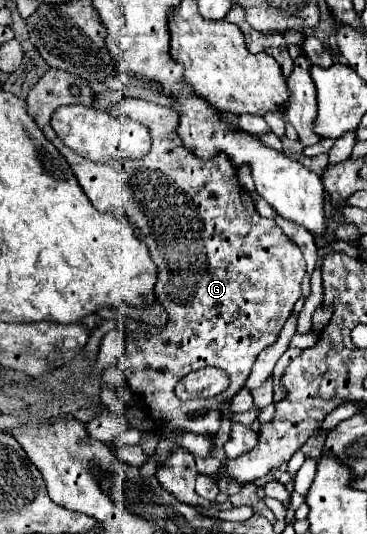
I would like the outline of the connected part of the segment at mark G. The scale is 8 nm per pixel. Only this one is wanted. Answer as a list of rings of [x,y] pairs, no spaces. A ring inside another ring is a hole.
[[[50,68],[50,70],[38,80],[38,84],[30,90],[26,102],[28,102],[28,112],[30,112],[30,114],[34,116],[34,120],[40,124],[40,128],[42,128],[44,134],[46,134],[46,138],[52,140],[52,142],[56,144],[58,152],[70,162],[70,166],[72,166],[72,170],[74,170],[74,174],[76,174],[76,178],[78,178],[78,182],[80,182],[84,194],[86,194],[86,196],[92,200],[92,204],[94,204],[98,210],[102,210],[102,212],[118,212],[118,210],[120,210],[120,212],[132,222],[138,240],[142,240],[144,244],[148,244],[150,258],[152,258],[152,262],[154,262],[156,268],[158,268],[158,280],[156,280],[154,290],[156,290],[158,300],[162,302],[162,306],[166,308],[166,312],[168,312],[168,316],[170,316],[170,318],[168,318],[168,324],[162,326],[162,328],[158,328],[158,332],[146,332],[146,324],[144,324],[144,322],[136,322],[134,326],[128,326],[128,322],[126,322],[126,324],[124,324],[124,328],[126,328],[126,350],[124,350],[124,354],[122,354],[120,360],[118,360],[118,366],[120,366],[120,370],[124,372],[124,376],[126,376],[130,388],[132,388],[134,392],[138,392],[138,400],[136,400],[136,402],[138,402],[140,406],[148,408],[148,412],[150,412],[152,416],[156,416],[156,418],[162,420],[162,424],[158,426],[158,428],[162,428],[162,430],[168,430],[168,428],[184,428],[184,430],[188,430],[188,432],[198,432],[198,434],[210,432],[210,434],[214,434],[214,432],[218,430],[218,426],[220,426],[218,404],[220,404],[222,400],[234,396],[240,388],[244,388],[244,384],[246,384],[246,380],[248,380],[248,376],[250,376],[250,370],[252,370],[252,366],[254,366],[258,354],[260,354],[266,346],[274,344],[274,340],[278,338],[278,334],[280,334],[284,322],[286,322],[288,316],[292,314],[292,308],[294,308],[296,300],[302,296],[300,282],[302,282],[302,278],[304,278],[304,274],[306,274],[306,262],[304,262],[304,256],[300,254],[300,248],[298,248],[288,236],[284,236],[284,232],[276,226],[276,222],[274,222],[272,218],[262,218],[262,216],[256,212],[254,202],[252,202],[252,196],[250,196],[250,194],[244,190],[244,186],[238,182],[236,168],[230,164],[230,160],[226,160],[226,156],[214,156],[214,160],[198,160],[198,156],[194,156],[194,152],[190,152],[190,150],[182,144],[182,138],[178,138],[178,130],[176,130],[176,128],[178,128],[178,112],[174,112],[174,108],[158,106],[158,104],[154,104],[154,102],[146,102],[146,100],[142,100],[142,98],[130,98],[130,96],[122,98],[122,100],[118,102],[118,105],[106,106],[104,108],[104,110],[114,117],[124,115],[130,118],[130,120],[136,120],[136,122],[144,124],[144,126],[148,128],[150,136],[152,136],[152,150],[154,150],[154,152],[150,152],[150,156],[144,158],[144,166],[132,166],[132,168],[136,168],[136,170],[129,171],[124,169],[123,165],[118,161],[108,160],[106,164],[98,164],[97,162],[92,162],[80,156],[76,152],[72,152],[72,150],[65,146],[64,142],[56,136],[54,128],[50,126],[52,112],[56,112],[60,106],[70,106],[70,104],[82,104],[82,106],[89,107],[94,106],[94,102],[96,102],[96,92],[88,86],[86,80],[82,80],[80,76],[74,76],[74,74],[66,72],[66,70]],[[74,84],[80,88],[80,92],[82,92],[80,96],[72,96],[72,94],[70,94],[70,86],[74,86]],[[204,366],[218,366],[218,368],[226,370],[226,372],[230,374],[230,386],[226,388],[226,392],[222,392],[222,394],[218,394],[218,396],[214,396],[214,398],[208,398],[208,400],[204,400],[204,402],[180,402],[180,400],[174,396],[174,386],[176,386],[178,380],[184,378],[188,372],[200,370],[200,368],[204,368]],[[200,408],[206,408],[206,410],[210,410],[210,412],[200,414],[200,416],[192,416],[192,410],[200,410]]]

